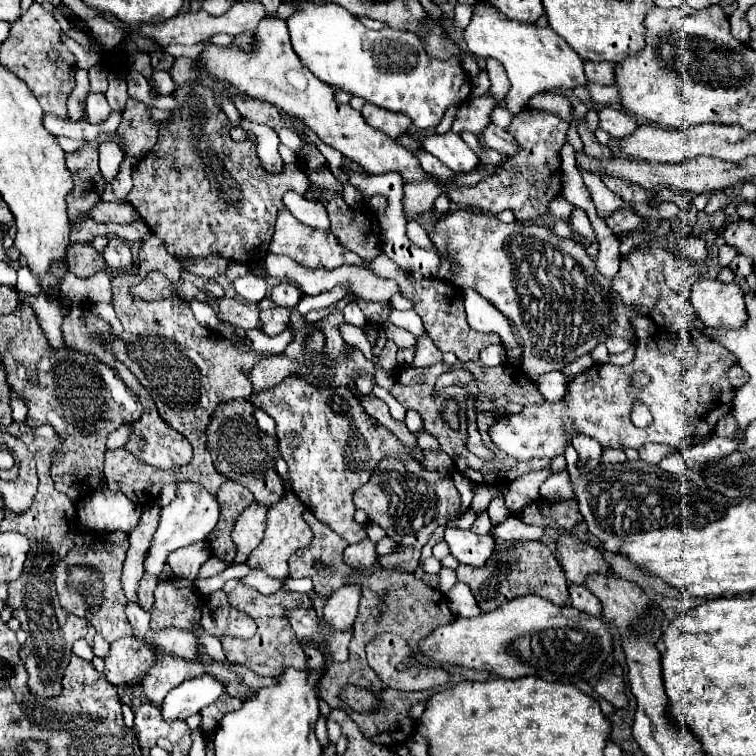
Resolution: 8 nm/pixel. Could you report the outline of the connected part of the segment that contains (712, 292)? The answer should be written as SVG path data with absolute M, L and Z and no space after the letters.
M699 278L693 286L693 308L705 328L739 328L745 316L745 292L739 284Z

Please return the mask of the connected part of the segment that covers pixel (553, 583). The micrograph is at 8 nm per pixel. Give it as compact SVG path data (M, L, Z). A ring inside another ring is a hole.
M495 540L495 542L497 542L497 552L493 554L493 558L487 560L487 564L483 568L471 568L471 566L457 568L457 578L471 588L471 592L483 612L491 612L497 606L501 606L503 602L525 596L525 594L537 594L541 598L551 600L557 606L563 606L567 602L569 592L567 592L565 574L563 574L559 562L555 560L553 552L545 544L541 544L541 542L503 542L503 540Z

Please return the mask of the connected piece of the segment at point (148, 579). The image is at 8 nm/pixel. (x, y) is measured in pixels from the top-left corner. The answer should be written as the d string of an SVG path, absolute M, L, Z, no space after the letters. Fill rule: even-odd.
M147 572L143 574L141 582L139 582L139 590L137 590L137 598L139 598L139 606L145 608L147 612L153 608L153 592L157 586L157 578L149 576Z

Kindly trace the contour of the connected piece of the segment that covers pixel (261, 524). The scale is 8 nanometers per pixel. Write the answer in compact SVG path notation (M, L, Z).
M251 504L235 522L233 528L233 542L237 544L237 556L233 560L233 564L243 564L247 560L247 556L261 544L263 534L265 534L265 520L267 508L261 504Z

